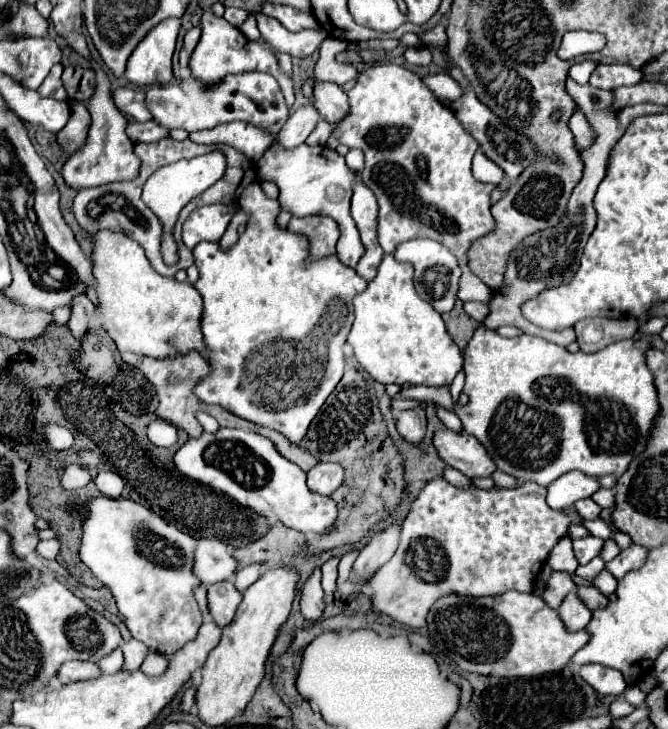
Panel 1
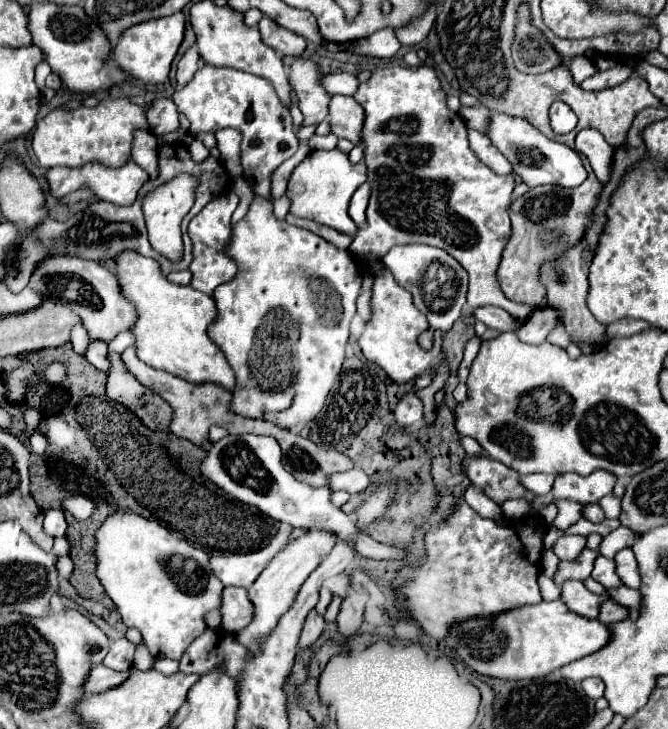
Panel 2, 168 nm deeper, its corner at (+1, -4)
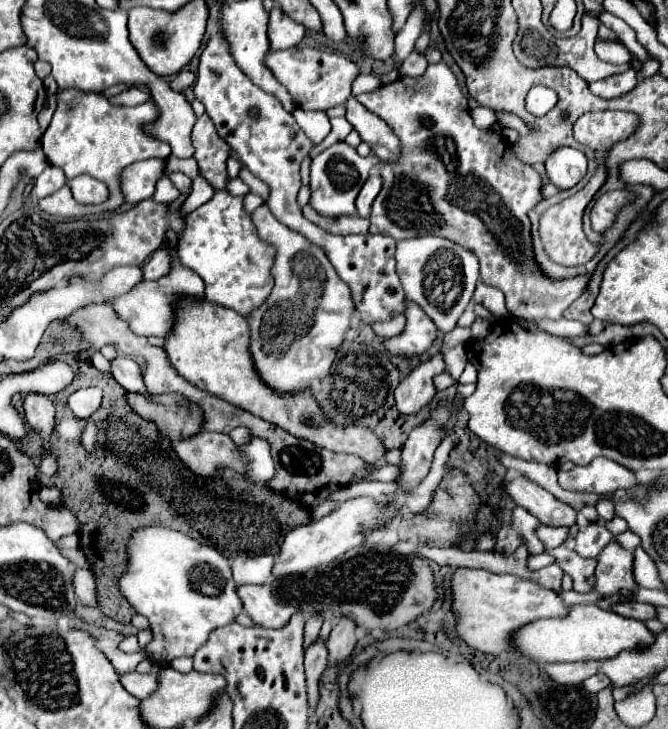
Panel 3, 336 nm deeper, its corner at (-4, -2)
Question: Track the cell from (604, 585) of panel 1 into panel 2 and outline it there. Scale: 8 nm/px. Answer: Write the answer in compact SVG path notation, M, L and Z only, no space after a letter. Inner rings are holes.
M621 585L621 587L615 587L615 589L607 589L607 593L615 603L619 603L623 607L635 607L635 609L641 607L641 595L635 589Z

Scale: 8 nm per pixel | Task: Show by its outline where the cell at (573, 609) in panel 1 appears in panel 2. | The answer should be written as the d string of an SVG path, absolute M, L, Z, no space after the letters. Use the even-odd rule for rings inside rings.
M581 581L563 583L561 601L567 605L569 611L575 611L585 619L597 619L599 603L603 603L605 599L609 599L609 595L593 595L591 591L585 589Z

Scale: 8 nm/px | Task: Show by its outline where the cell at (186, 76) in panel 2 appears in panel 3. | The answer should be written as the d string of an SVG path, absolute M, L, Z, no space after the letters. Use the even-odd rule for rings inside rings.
M184 69L184 71L180 71L172 81L170 81L170 87L174 89L174 91L184 91L184 89L188 89L190 85L194 83L194 75L188 71L188 69Z

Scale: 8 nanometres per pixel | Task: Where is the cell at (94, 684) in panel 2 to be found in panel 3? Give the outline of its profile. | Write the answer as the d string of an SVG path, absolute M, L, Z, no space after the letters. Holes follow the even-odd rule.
M128 673L128 677L120 677L120 683L124 685L124 689L128 689L128 693L132 693L138 699L144 699L158 689L158 673Z

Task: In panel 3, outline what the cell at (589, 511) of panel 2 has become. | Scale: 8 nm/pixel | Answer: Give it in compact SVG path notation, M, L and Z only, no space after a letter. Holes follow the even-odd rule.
M600 499L596 503L596 511L602 521L612 521L614 519L614 501L612 499Z

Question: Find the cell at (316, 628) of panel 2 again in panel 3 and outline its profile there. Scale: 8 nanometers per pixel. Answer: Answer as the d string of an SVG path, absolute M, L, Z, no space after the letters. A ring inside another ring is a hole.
M316 641L314 645L310 645L310 649L306 651L304 657L304 669L306 669L306 687L308 687L308 707L314 711L320 699L318 693L318 681L326 669L326 657L328 657L328 649L322 641Z

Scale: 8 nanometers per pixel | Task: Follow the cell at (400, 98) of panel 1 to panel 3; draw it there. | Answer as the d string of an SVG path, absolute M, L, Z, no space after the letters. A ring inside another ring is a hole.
M438 63L438 65L428 65L426 73L422 77L400 77L396 79L394 83L390 85L384 85L372 93L364 93L364 95L358 95L356 97L368 111L372 111L374 115L378 115L382 121L386 121L392 131L398 135L400 143L402 143L402 157L400 157L400 163L394 163L394 165L384 165L382 167L382 179L384 179L384 185L382 185L382 191L378 193L374 205L372 205L372 213L370 213L370 233L382 233L382 235L390 235L394 239L410 239L410 237L422 237L422 235L440 235L440 237L448 237L450 241L456 241L458 245L464 245L468 249L472 249L480 261L480 277L482 281L488 281L490 285L496 285L504 295L506 295L506 307L510 309L510 315L514 317L524 317L524 319L540 319L540 317L548 317L548 319L560 319L564 309L568 305L572 305L572 301L576 301L584 289L588 287L590 283L590 277L592 273L586 273L586 275L578 275L578 277L570 277L570 279L550 279L548 275L544 275L544 271L540 269L540 265L536 263L536 257L534 257L534 249L532 249L532 233L530 233L530 219L528 219L528 211L534 209L538 205L538 201L542 199L540 195L540 189L542 189L542 175L528 163L520 161L512 149L512 143L506 139L506 147L504 147L504 139L498 131L494 129L488 129L488 131L480 131L474 123L472 123L472 117L468 113L468 97L462 93L454 73L450 71L448 65L444 63Z

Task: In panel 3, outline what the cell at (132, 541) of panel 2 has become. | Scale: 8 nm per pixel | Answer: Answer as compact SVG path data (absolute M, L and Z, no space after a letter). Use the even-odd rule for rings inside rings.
M144 527L130 537L128 555L130 561L120 579L120 589L130 605L148 617L154 639L148 643L146 653L128 654L118 647L104 649L118 675L132 673L142 659L168 665L176 657L192 657L214 629L232 623L242 613L242 599L236 593L230 561L214 547L202 545L180 531Z

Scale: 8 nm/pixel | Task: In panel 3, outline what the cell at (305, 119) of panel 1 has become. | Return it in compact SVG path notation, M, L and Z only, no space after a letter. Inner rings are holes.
M290 47L282 51L270 51L264 59L264 65L288 89L298 107L320 111L346 103L346 99L352 95L352 81L360 73L358 65L343 54L312 47Z

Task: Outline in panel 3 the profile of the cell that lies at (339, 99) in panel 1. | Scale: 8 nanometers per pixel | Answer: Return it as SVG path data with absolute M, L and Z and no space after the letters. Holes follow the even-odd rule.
M348 97L346 101L346 119L360 133L362 141L370 145L372 153L380 161L386 161L386 163L398 161L400 141L394 135L394 131L384 121L380 121L380 117L364 109L354 97Z

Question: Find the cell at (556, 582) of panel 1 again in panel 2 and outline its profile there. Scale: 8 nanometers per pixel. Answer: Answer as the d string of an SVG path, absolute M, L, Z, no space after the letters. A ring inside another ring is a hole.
M585 549L575 561L561 561L557 573L553 575L553 583L561 587L569 579L587 579L593 567L593 561L597 557L597 551Z

